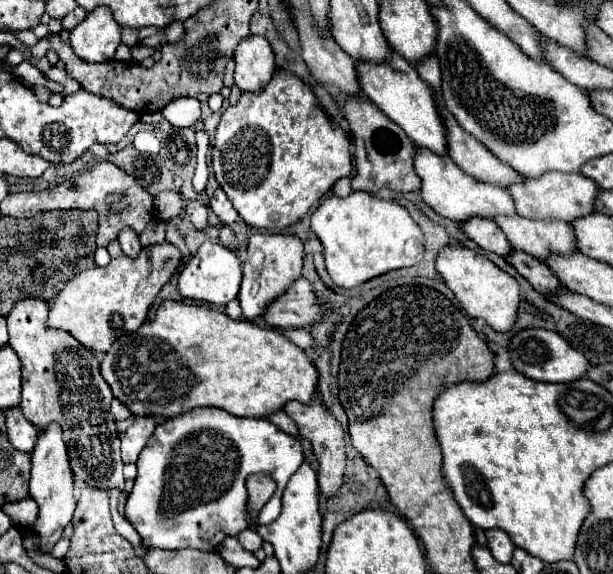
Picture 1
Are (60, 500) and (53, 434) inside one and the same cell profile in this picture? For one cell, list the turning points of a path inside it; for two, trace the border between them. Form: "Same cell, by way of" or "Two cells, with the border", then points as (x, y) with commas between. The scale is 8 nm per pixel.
Same cell, by way of (58, 467)

